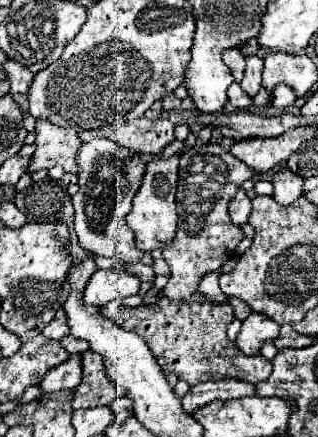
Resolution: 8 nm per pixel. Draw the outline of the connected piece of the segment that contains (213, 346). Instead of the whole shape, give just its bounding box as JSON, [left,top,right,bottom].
[102,292,272,386]

